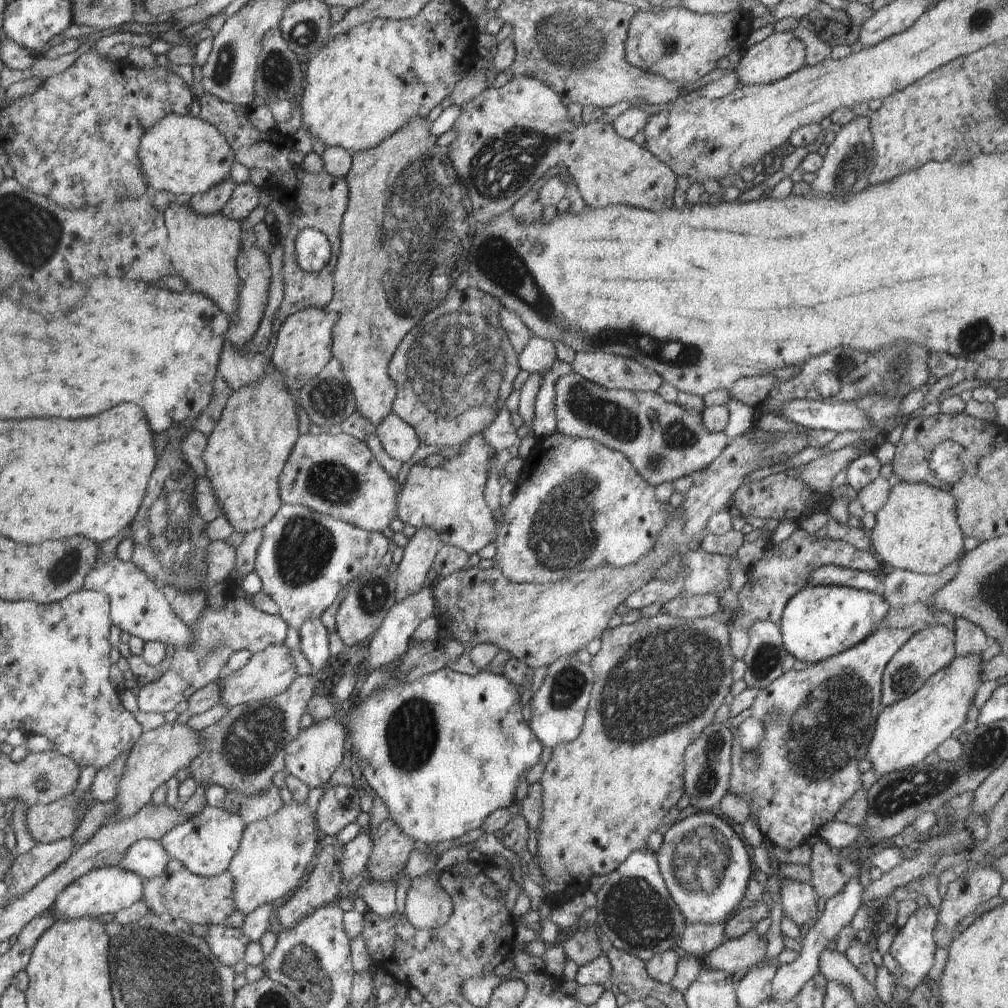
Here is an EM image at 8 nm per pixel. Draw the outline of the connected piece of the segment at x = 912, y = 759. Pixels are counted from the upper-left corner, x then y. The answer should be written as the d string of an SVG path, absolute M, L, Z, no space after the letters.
M980 653L956 656L947 668L936 672L914 695L884 708L876 720L876 730L865 754L865 759L870 764L873 762L874 774L882 777L912 768L934 753L942 742L951 738L956 729L963 727L982 683L980 670Z

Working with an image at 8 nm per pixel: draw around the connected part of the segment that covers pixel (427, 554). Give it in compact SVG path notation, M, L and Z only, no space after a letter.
M420 528L409 538L404 556L393 577L396 584L395 598L402 602L406 596L420 592L427 584L427 574L434 566L434 560L442 543L438 534L430 528Z

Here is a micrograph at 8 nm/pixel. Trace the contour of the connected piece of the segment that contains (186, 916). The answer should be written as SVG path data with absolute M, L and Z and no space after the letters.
M170 857L160 876L144 879L142 902L148 910L171 919L180 919L194 925L220 925L234 910L232 890L234 882L230 872L212 878L201 878L190 873L178 860Z

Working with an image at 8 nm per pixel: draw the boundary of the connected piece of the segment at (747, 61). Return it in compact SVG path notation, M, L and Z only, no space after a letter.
M791 31L773 33L763 42L746 48L743 52L740 64L736 67L739 86L764 86L784 79L806 66L804 56L802 42L794 37Z

